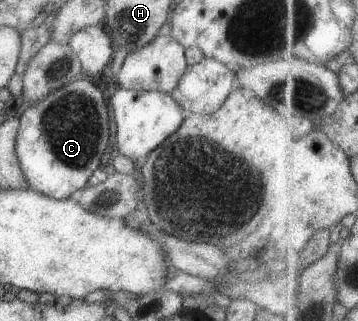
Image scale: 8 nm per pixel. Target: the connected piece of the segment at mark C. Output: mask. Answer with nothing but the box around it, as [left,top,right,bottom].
[16,76,110,199]

